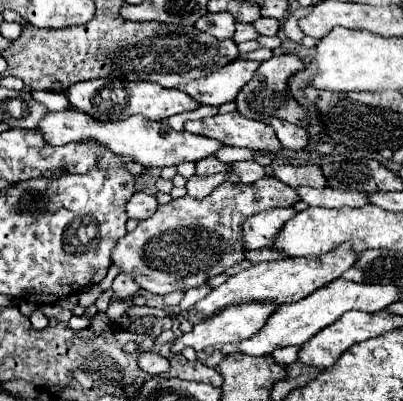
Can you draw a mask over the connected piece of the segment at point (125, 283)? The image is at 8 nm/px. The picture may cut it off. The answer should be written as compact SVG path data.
M118 274L118 276L114 278L112 290L114 290L114 296L126 300L126 298L132 298L132 296L140 290L140 286L134 282L132 276L128 276L128 274Z

